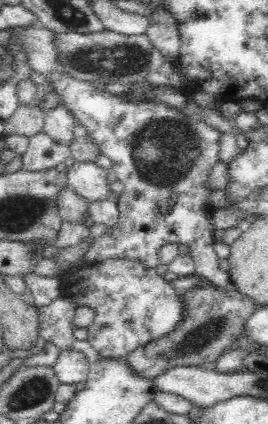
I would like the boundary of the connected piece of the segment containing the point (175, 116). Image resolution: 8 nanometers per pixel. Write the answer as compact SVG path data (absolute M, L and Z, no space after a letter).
M68 74L47 75L47 80L54 85L54 92L61 97L61 102L86 127L87 135L98 145L102 155L108 156L117 175L117 181L124 185L123 193L115 197L120 213L120 223L108 231L108 235L98 237L98 241L89 247L83 259L87 265L106 263L110 259L127 258L140 264L155 268L159 265L158 250L164 245L174 243L190 248L189 254L195 264L196 275L217 285L218 289L228 289L229 273L220 269L218 255L214 252L215 227L211 218L215 209L209 203L209 195L214 191L209 187L212 168L218 163L220 136L222 132L206 125L196 116L188 116L175 107L165 103L146 100L131 102L122 100L118 95L108 93L102 86L83 82Z

